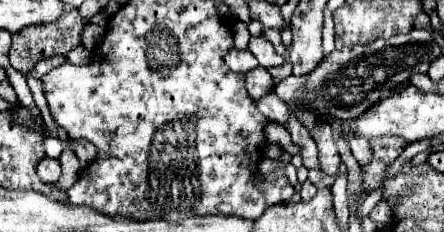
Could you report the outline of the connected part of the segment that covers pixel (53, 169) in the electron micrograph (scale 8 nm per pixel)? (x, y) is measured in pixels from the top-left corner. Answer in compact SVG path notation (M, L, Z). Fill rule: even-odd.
M44 159L40 165L38 165L38 177L46 183L56 183L62 175L62 167L60 167L60 161L56 159Z

